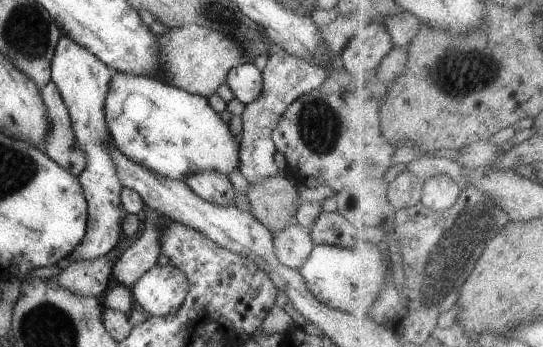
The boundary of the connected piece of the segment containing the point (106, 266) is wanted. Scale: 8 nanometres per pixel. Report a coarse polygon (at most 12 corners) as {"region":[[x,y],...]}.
{"region":[[124,237],[105,256],[77,260],[53,279],[101,299],[113,283],[115,258],[134,243]]}

